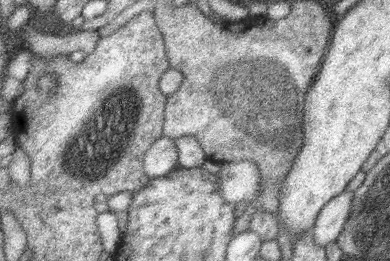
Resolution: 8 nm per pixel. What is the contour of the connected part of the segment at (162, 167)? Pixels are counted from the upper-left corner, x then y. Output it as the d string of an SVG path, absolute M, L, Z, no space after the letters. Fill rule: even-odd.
M157 138L143 156L143 172L149 178L167 176L177 168L177 148L171 138Z

